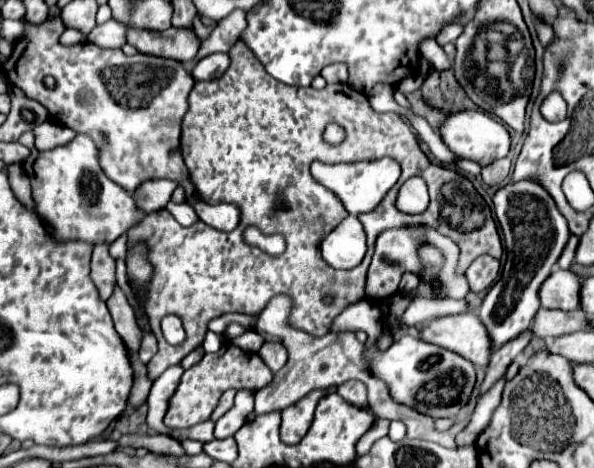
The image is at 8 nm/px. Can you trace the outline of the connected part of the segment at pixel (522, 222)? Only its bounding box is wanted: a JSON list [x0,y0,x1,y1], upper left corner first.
[479,179,571,349]

